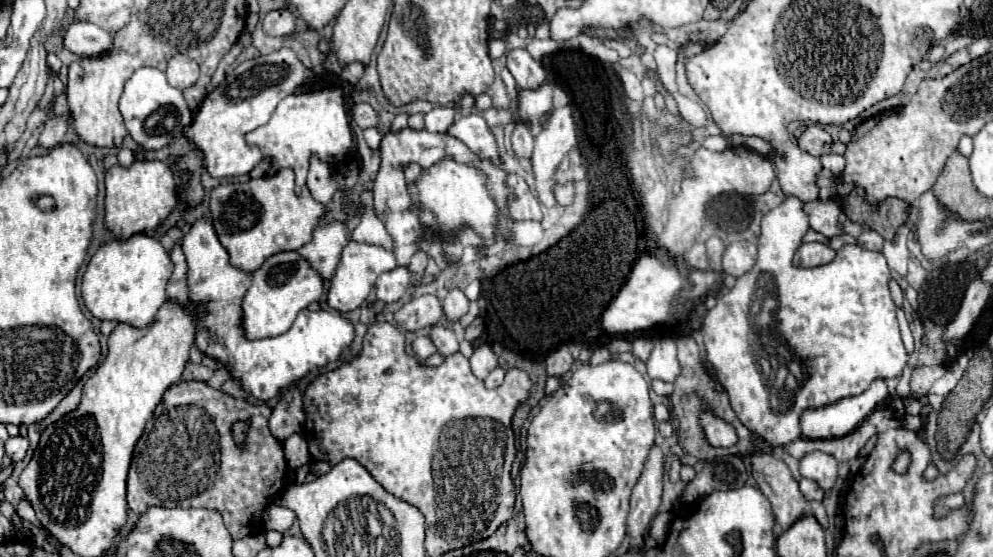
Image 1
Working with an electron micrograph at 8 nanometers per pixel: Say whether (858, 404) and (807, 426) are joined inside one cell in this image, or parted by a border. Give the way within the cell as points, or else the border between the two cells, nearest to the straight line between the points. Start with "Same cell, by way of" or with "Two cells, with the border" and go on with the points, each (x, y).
Same cell, by way of (832, 419)

